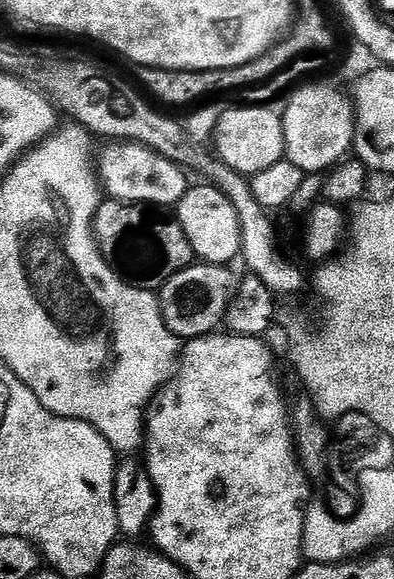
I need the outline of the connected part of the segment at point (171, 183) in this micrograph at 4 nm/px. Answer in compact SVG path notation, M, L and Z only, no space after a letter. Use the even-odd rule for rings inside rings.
M115 140L104 146L107 147L99 154L97 178L108 199L156 208L171 208L183 199L183 193L189 188L189 178L177 164L165 160L165 156L153 152L139 142Z

